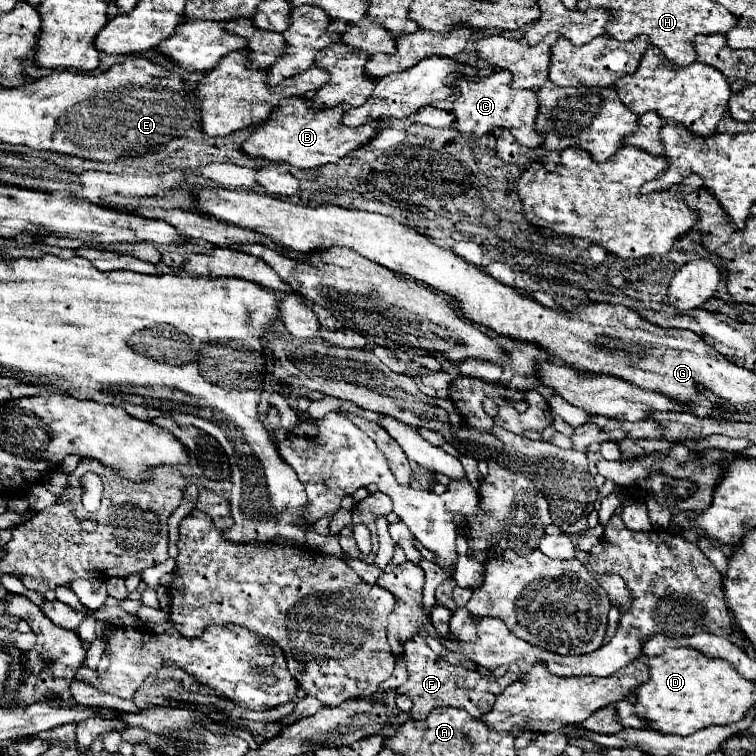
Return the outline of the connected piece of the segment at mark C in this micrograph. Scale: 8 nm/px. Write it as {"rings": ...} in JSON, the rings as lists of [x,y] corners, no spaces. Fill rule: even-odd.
{"rings":[[[495,71],[489,77],[483,77],[479,81],[467,81],[467,79],[457,79],[455,89],[455,101],[451,113],[455,115],[455,127],[457,131],[467,137],[469,141],[475,141],[483,135],[493,133],[493,129],[505,127],[513,133],[515,141],[523,147],[539,147],[543,143],[543,137],[533,129],[535,115],[537,115],[537,95],[535,91],[527,89],[509,89],[511,73],[507,71]]]}

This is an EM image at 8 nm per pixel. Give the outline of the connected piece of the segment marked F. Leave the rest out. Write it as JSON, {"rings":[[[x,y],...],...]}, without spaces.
{"rings":[[[413,637],[411,641],[407,641],[403,651],[403,661],[407,665],[409,681],[401,685],[397,693],[405,693],[413,701],[413,707],[411,707],[413,719],[427,717],[429,711],[433,711],[435,707],[465,709],[469,715],[479,719],[483,713],[491,709],[491,703],[497,697],[495,691],[503,691],[507,685],[511,685],[513,681],[521,677],[519,671],[509,671],[503,677],[487,677],[477,671],[469,671],[465,667],[455,667],[447,663],[443,657],[435,655],[423,637]]]}

